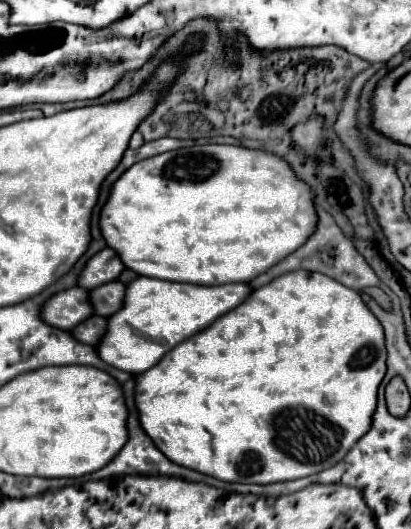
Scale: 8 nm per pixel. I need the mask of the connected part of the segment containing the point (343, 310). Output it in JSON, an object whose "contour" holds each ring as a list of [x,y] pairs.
{"contour":[[[299,270],[293,274],[285,274],[281,278],[275,278],[271,284],[263,288],[257,288],[253,292],[253,298],[249,298],[249,302],[243,302],[241,306],[237,306],[237,310],[231,310],[229,314],[225,314],[225,318],[219,318],[217,322],[213,322],[213,326],[197,334],[197,338],[189,338],[189,342],[181,342],[181,346],[165,354],[165,358],[157,366],[153,366],[153,370],[139,374],[137,388],[135,388],[135,404],[139,408],[139,420],[141,420],[143,430],[149,434],[149,438],[153,438],[155,446],[173,462],[185,468],[203,472],[223,482],[275,484],[275,482],[289,482],[289,480],[305,478],[341,462],[341,458],[345,458],[345,454],[353,448],[353,444],[369,432],[371,418],[377,408],[377,390],[385,374],[387,374],[385,332],[383,332],[381,322],[365,306],[361,296],[355,290],[343,284],[337,284],[329,276],[323,276],[319,272]]]}

